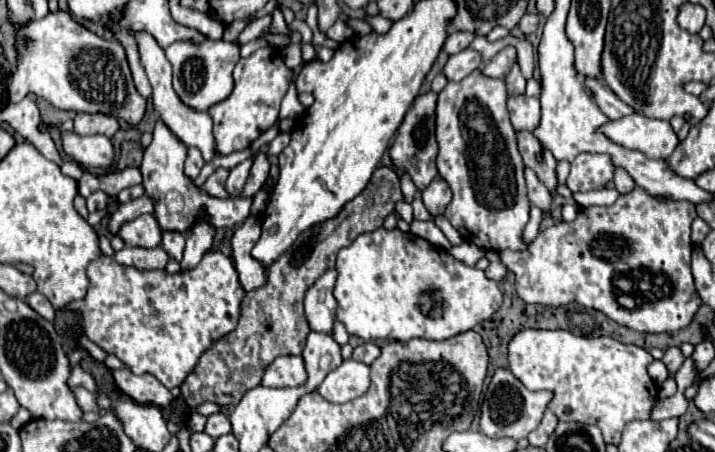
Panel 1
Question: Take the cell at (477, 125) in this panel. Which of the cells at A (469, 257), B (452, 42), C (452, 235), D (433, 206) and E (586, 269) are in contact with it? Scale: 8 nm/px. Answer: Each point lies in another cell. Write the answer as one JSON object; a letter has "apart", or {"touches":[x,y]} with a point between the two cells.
{"A":{"touches":[474,244]},"B":"apart","C":{"touches":[454,227]},"D":{"touches":[450,191]},"E":{"touches":[512,249]}}

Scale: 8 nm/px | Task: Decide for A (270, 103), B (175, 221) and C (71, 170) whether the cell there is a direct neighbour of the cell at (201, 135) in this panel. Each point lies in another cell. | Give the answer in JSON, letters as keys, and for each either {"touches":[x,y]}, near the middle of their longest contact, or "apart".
{"A":{"touches":[213,132]},"B":{"touches":[172,132]},"C":"apart"}

